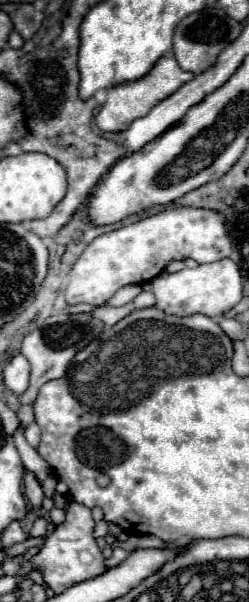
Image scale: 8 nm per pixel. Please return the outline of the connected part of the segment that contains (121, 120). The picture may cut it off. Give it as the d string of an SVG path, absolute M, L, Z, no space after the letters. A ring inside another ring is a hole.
M167 54L167 56L161 56L153 68L139 80L131 80L131 82L123 82L123 84L117 84L113 88L109 88L107 92L107 102L103 104L101 112L97 114L95 122L97 126L103 130L103 132L123 132L129 128L129 124L141 116L145 116L155 104L159 104L161 100L165 100L167 96L171 96L175 90L179 90L185 82L189 82L195 74L193 72L185 72L179 68L177 60Z

